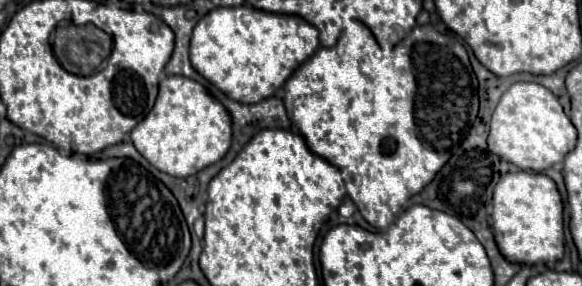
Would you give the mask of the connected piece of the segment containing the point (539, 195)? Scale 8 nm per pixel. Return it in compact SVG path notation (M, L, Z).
M506 173L492 197L492 231L500 253L510 263L550 263L564 257L564 207L556 183L542 173Z

